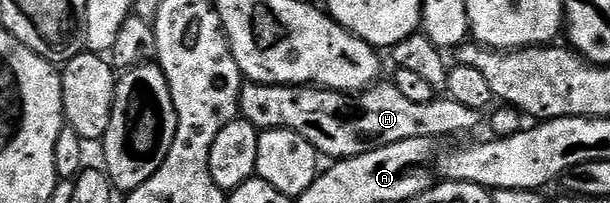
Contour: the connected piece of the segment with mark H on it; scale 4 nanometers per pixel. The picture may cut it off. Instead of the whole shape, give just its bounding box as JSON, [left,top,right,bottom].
[239,82,481,161]

